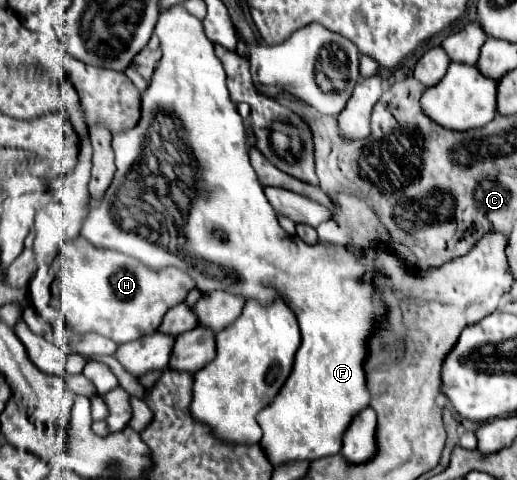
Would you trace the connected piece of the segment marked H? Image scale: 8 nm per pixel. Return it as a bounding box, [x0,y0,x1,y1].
[29,235,195,345]

